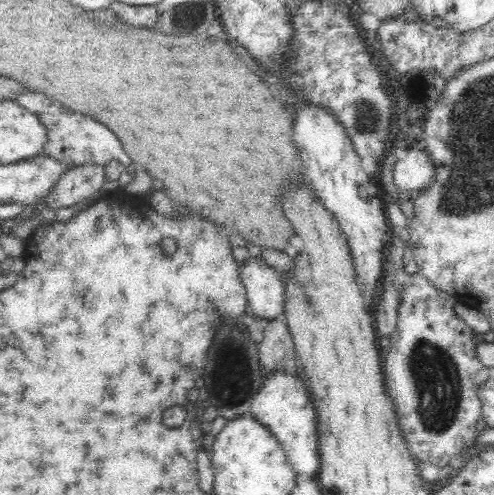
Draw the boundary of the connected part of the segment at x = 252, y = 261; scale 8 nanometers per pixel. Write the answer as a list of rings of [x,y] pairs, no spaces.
[[[250,256],[238,266],[240,283],[246,291],[249,312],[264,320],[283,314],[284,285],[280,276],[261,256]]]

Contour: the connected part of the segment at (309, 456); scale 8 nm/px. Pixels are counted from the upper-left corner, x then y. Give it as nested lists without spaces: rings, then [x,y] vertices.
[[[274,370],[266,374],[260,390],[253,396],[250,414],[263,424],[284,449],[295,474],[316,475],[319,463],[316,410],[304,377]]]

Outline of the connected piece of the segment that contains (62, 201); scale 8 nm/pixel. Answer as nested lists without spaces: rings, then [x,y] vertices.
[[[94,164],[72,166],[42,198],[40,207],[52,211],[71,208],[96,195],[105,182],[104,167]]]

